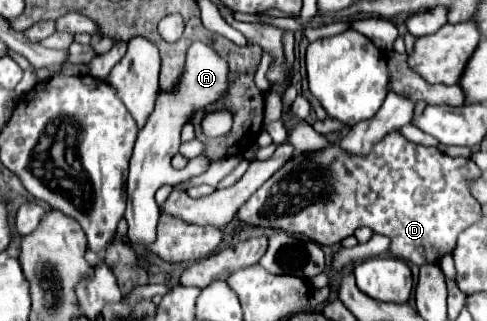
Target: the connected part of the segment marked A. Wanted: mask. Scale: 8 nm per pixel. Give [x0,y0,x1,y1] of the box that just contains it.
[125,42,227,270]

